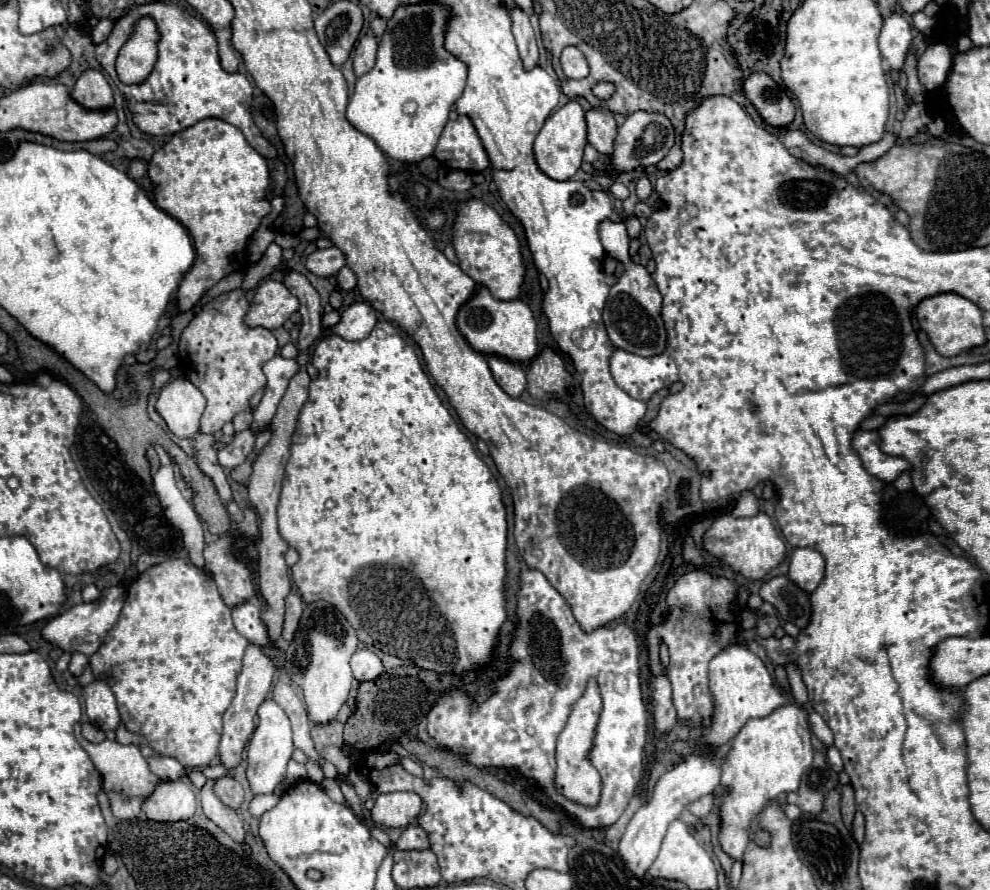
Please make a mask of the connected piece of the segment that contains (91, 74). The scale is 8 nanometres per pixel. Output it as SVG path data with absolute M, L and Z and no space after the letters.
M99 70L83 72L71 90L71 98L87 110L109 110L113 106L111 86Z

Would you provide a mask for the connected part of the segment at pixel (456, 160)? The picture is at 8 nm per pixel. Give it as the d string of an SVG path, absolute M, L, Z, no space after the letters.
M459 116L457 120L447 122L439 136L435 156L447 168L467 172L481 172L489 166L487 152L467 116Z

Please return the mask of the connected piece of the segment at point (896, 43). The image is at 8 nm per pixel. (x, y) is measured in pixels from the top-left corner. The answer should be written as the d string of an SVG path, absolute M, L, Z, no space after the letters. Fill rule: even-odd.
M891 12L883 18L883 28L879 34L879 50L891 70L901 70L905 54L913 42L911 26L903 14Z

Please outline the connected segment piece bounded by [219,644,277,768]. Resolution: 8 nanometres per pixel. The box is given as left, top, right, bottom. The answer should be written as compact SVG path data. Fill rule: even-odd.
M249 644L245 650L245 656L243 656L243 670L237 678L237 694L223 716L223 734L221 734L219 754L221 754L221 762L225 768L237 768L241 764L243 748L245 748L245 744L251 738L253 728L255 728L257 708L267 698L275 672L277 672L277 662L271 656L267 656L261 646Z

